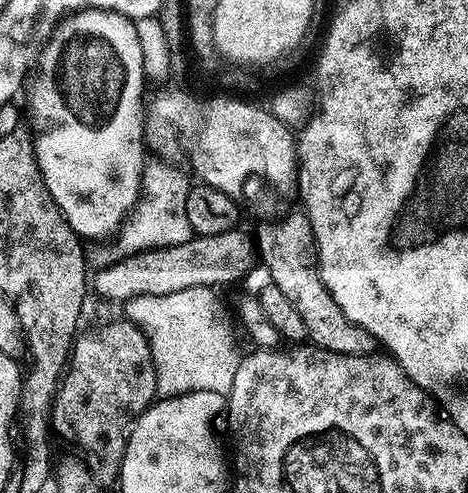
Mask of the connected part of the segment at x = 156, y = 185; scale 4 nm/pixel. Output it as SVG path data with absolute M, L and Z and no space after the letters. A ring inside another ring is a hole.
M148 163L143 170L144 196L135 210L135 219L128 221L119 234L119 239L128 253L143 252L145 249L168 248L191 240L194 232L186 213L186 199L191 187L190 179L167 164Z

